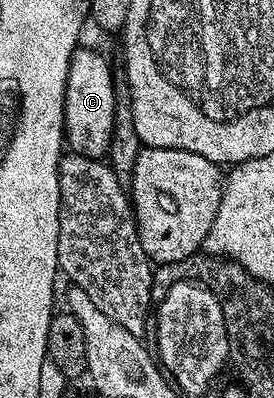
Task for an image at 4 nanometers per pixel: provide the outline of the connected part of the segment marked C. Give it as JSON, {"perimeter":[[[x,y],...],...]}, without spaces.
{"perimeter":[[[85,47],[74,51],[71,67],[67,71],[65,92],[65,139],[72,152],[94,159],[104,158],[108,154],[117,106],[114,80],[115,74],[109,70],[103,54]]]}

